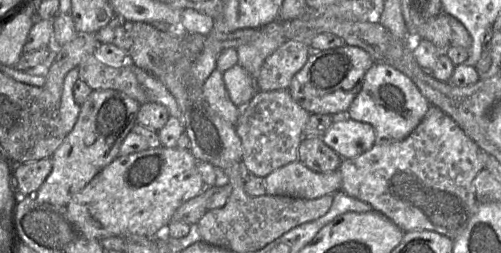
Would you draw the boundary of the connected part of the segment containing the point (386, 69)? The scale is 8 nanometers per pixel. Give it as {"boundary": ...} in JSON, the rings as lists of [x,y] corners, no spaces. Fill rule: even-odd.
{"boundary":[[[375,62],[366,72],[362,88],[347,114],[353,120],[371,124],[375,130],[375,144],[383,145],[408,137],[420,124],[430,106],[409,77],[389,64]]]}

